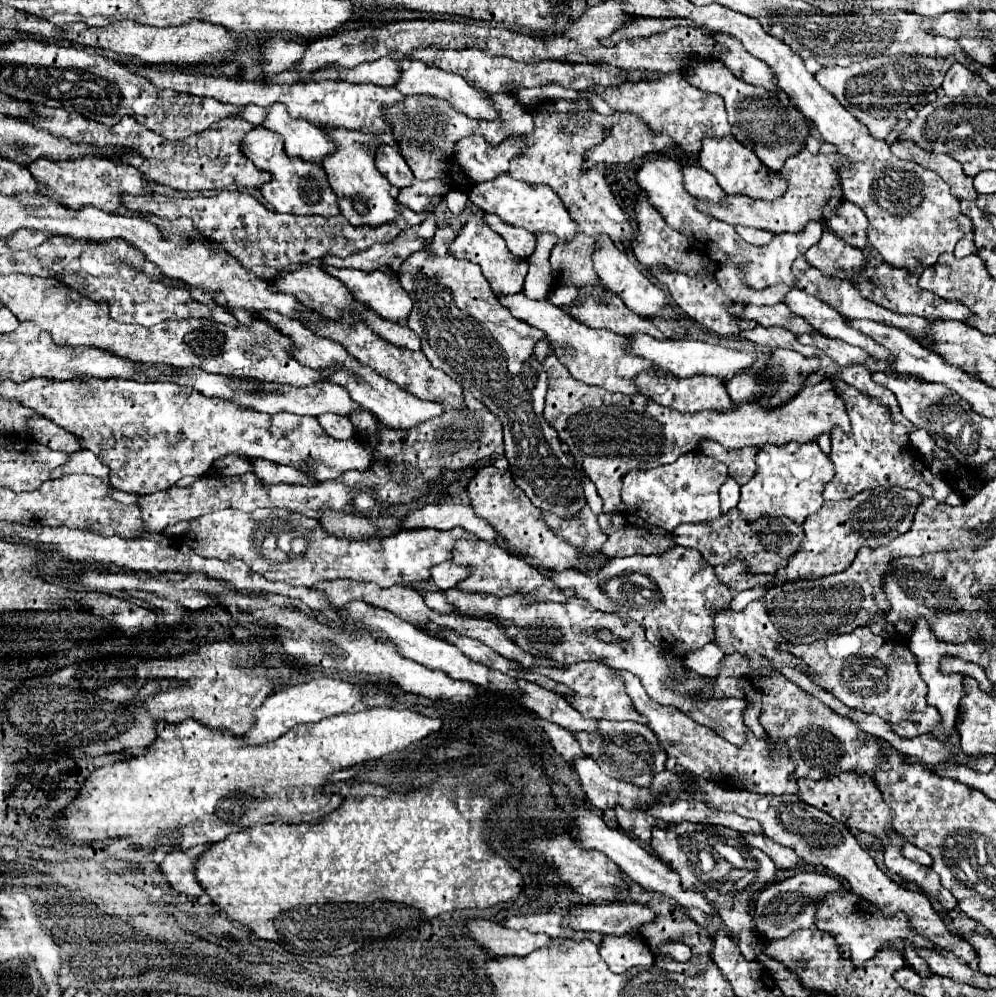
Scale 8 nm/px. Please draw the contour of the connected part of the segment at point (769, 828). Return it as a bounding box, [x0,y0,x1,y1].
[694,776,978,964]

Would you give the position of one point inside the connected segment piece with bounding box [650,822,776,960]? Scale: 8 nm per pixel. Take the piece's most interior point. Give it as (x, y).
(729, 872)

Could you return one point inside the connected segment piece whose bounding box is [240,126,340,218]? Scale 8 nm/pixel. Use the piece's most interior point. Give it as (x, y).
(296, 187)

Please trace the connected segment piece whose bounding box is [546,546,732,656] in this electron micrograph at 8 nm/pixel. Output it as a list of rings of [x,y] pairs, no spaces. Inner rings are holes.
[[[674,546],[670,548],[670,552],[662,552],[654,556],[636,554],[626,558],[612,558],[608,560],[606,568],[602,568],[594,576],[584,576],[574,570],[546,572],[546,576],[552,578],[554,584],[558,584],[558,588],[574,588],[578,598],[588,600],[596,610],[618,614],[624,622],[634,620],[642,624],[646,630],[646,638],[654,646],[664,648],[674,656],[686,656],[688,652],[700,650],[704,644],[714,642],[714,614],[718,612],[718,608],[722,608],[722,604],[730,604],[732,600],[730,588],[726,588],[726,584],[718,580],[718,576],[714,574],[714,568],[702,560],[702,554],[694,548],[682,548],[682,546]]]

